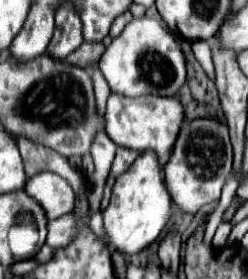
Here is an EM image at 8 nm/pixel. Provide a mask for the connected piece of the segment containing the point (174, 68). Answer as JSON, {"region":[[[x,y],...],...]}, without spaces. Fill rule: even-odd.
{"region":[[[141,17],[133,19],[119,37],[105,49],[99,59],[99,69],[105,75],[111,93],[139,97],[139,95],[161,95],[173,97],[185,83],[185,57],[173,33],[159,21]]]}

